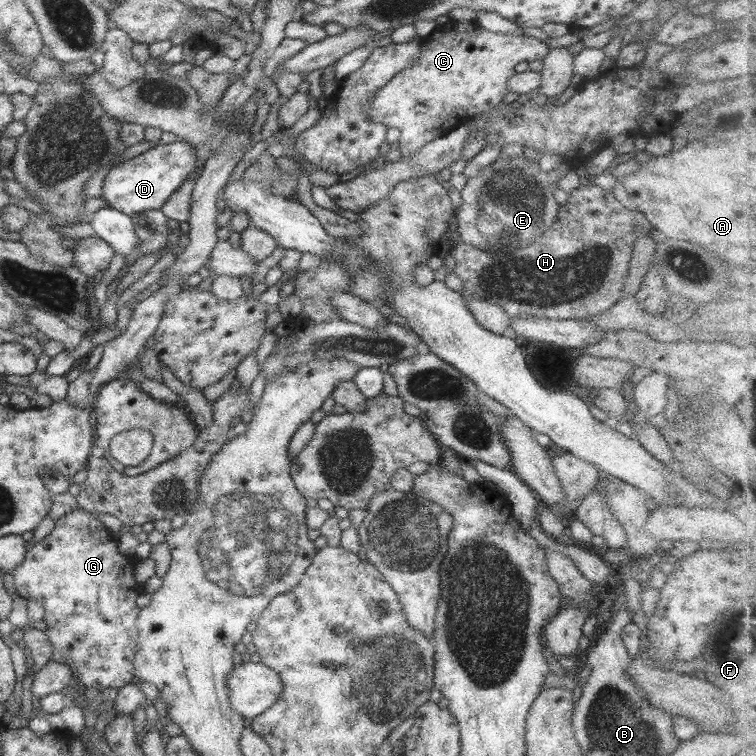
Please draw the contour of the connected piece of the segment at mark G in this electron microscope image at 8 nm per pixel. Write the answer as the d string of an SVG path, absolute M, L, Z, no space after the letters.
M77 508L64 514L58 519L55 519L54 527L49 534L37 542L31 542L25 551L25 556L23 556L22 562L17 564L17 566L10 571L13 579L13 587L16 590L16 593L21 596L21 598L33 598L33 600L37 600L42 604L43 610L45 610L43 611L41 626L45 631L49 644L51 644L51 648L53 648L53 651L51 651L51 661L69 666L72 676L79 680L79 684L93 692L99 692L101 689L105 688L121 689L123 686L130 684L134 677L133 660L137 644L135 621L140 611L140 608L137 608L137 605L135 605L135 598L144 592L144 588L143 584L137 583L133 577L134 561L130 558L125 558L125 556L117 551L117 541L115 540L116 537L103 527L101 522L93 517L92 513Z

